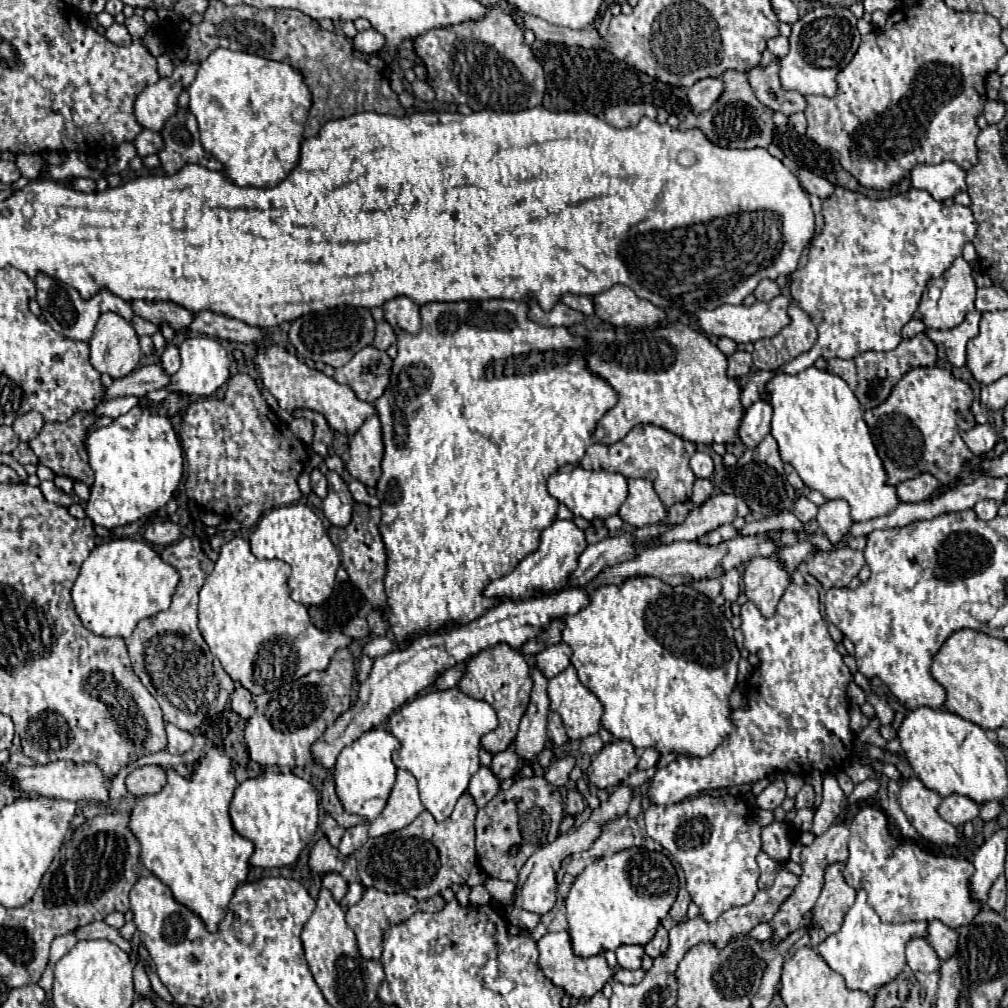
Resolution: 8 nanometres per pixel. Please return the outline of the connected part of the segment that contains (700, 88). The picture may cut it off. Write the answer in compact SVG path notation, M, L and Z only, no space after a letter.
M703 78L687 90L687 100L695 112L703 112L713 106L721 92L723 92L721 78Z

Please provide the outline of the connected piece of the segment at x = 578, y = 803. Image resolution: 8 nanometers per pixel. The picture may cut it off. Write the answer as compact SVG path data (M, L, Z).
M571 788L567 792L565 810L567 810L567 814L573 814L573 816L579 816L585 810L585 798L583 798L583 794L577 788Z

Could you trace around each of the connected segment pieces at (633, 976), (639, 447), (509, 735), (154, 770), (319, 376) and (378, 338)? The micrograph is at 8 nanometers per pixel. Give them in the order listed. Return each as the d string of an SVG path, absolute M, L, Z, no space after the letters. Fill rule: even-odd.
M617 968L613 972L613 980L621 982L621 984L639 984L645 976L645 970L625 970L625 968Z
M639 424L633 430L629 430L629 434L623 440L615 444L591 444L585 452L585 458L581 460L581 466L585 470L619 472L625 478L647 478L653 482L655 492L659 494L663 504L673 506L675 502L685 502L691 496L695 476L689 468L689 460L693 454L693 442L687 442L655 424Z
M497 644L497 646L489 648L489 650L483 650L477 656L467 660L467 664L463 668L463 676L461 676L457 686L467 696L489 702L497 712L499 726L491 734L485 734L481 738L481 746L491 754L497 754L497 752L509 748L511 742L515 740L519 720L525 714L525 708L529 704L529 694L531 694L531 688L533 688L531 670L529 670L529 664L523 658L523 654L513 650L507 644Z
M143 766L133 770L127 780L125 786L133 796L143 796L143 794L157 794L163 786L165 786L165 770L161 766Z
M265 344L257 348L257 354L253 356L253 366L257 368L265 388L277 398L279 406L287 412L293 410L315 410L323 414L329 422L329 426L341 434L355 434L361 424L375 414L375 406L369 402L363 402L355 396L355 392L349 386L343 386L335 382L333 378L325 376L323 372L309 368L305 362L301 362L297 356L289 354L285 346L279 344Z
M379 322L377 324L377 334L375 334L375 340L373 340L373 346L377 350L387 350L393 342L397 340L397 334L395 334L395 328L389 324L389 322Z

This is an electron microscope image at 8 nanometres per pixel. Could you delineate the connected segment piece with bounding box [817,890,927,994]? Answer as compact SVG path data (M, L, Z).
M859 890L855 904L845 914L845 922L839 932L827 936L827 940L817 948L825 962L839 972L849 990L877 992L881 986L891 982L907 964L905 946L911 938L925 938L927 922L903 922L903 924L887 924L875 914L875 910L867 904L867 892Z

